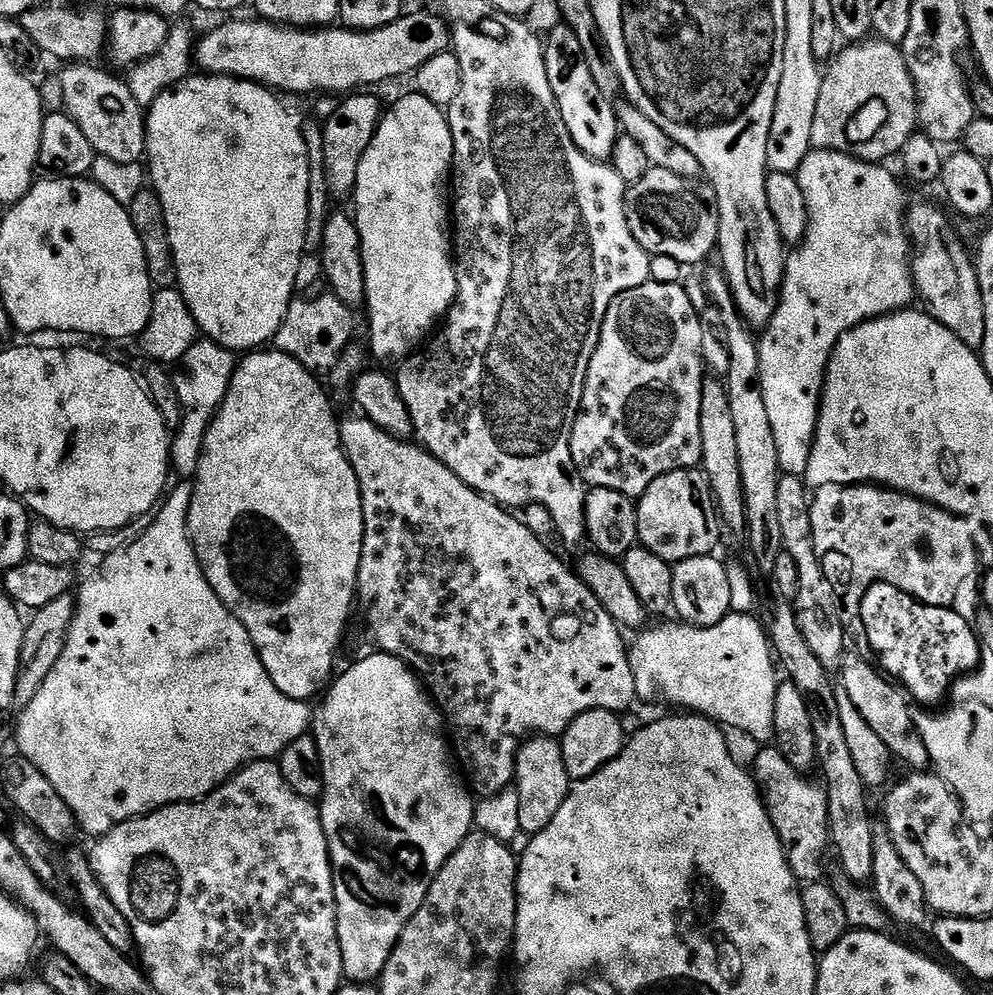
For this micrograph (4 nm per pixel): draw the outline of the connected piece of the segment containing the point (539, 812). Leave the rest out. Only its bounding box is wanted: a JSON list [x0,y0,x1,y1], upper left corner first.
[514,734,570,834]

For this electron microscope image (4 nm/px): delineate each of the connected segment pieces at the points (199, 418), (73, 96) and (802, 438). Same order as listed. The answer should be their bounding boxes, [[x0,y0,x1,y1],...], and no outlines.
[[170,338,238,478],[60,62,148,161],[758,337,836,477]]

